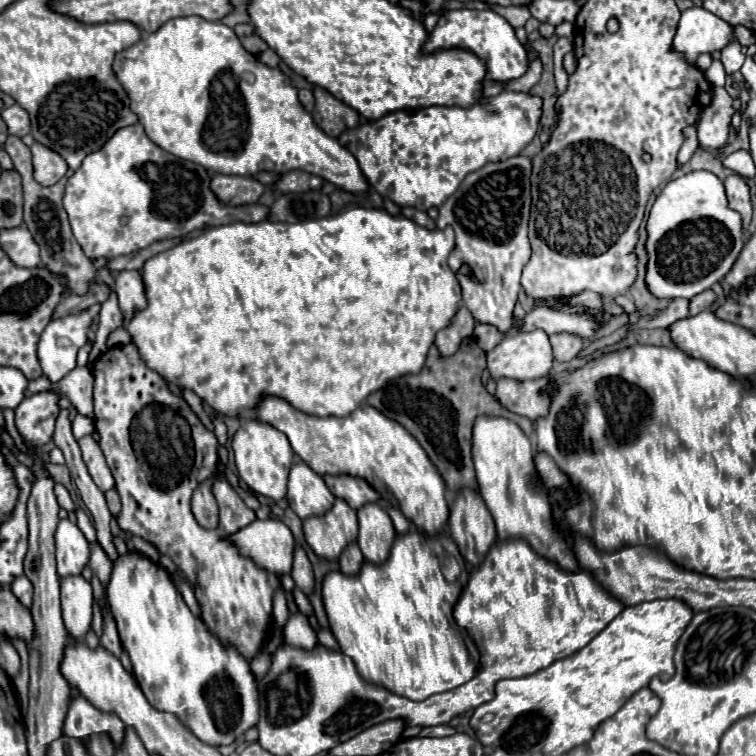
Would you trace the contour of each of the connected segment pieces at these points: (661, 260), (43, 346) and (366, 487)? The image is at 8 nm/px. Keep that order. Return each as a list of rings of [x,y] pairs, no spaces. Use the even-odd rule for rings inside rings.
[[[696,170],[670,180],[656,196],[646,220],[646,286],[656,298],[692,298],[720,282],[734,266],[742,246],[742,218],[728,208],[722,180]]]
[[[95,304],[86,312],[52,320],[44,328],[38,344],[38,358],[44,376],[52,384],[60,382],[68,372],[76,368],[76,354],[86,344],[88,326],[99,311],[100,304]]]
[[[324,476],[324,482],[328,484],[328,490],[336,496],[346,500],[352,508],[360,508],[368,502],[376,502],[378,494],[376,490],[362,478],[354,476]]]

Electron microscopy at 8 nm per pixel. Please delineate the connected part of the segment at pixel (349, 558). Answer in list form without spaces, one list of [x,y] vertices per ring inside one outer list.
[[[356,542],[348,544],[348,548],[340,554],[340,570],[344,574],[350,574],[350,576],[356,574],[360,570],[362,562],[364,562],[364,556],[362,556],[362,552],[360,552]]]

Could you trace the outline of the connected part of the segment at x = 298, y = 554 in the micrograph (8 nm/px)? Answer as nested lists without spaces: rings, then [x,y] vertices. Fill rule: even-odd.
[[[296,546],[294,548],[294,566],[292,566],[292,578],[296,582],[296,586],[304,592],[310,594],[314,588],[314,574],[312,574],[312,564],[306,556],[306,550]]]

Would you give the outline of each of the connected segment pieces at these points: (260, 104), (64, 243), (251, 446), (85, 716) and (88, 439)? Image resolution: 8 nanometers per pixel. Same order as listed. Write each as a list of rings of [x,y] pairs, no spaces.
[[[202,16],[172,18],[134,46],[118,52],[112,72],[128,92],[130,108],[136,112],[146,136],[182,160],[196,162],[210,172],[238,176],[254,176],[260,170],[278,174],[304,170],[358,196],[366,196],[370,190],[356,158],[336,138],[326,136],[316,126],[312,114],[300,104],[298,90],[290,78],[280,68],[270,68],[244,50],[234,30],[222,22],[210,22]]]
[[[8,136],[6,140],[6,150],[14,162],[14,168],[22,174],[22,184],[24,184],[24,222],[26,228],[32,232],[32,238],[40,246],[40,258],[42,264],[56,276],[64,278],[66,288],[70,294],[84,296],[94,284],[96,284],[96,268],[90,258],[82,252],[80,244],[72,236],[68,216],[62,208],[62,194],[64,194],[64,184],[66,180],[60,180],[54,186],[40,186],[32,178],[32,160],[30,160],[30,148],[18,138],[18,136]]]
[[[258,418],[246,420],[232,436],[232,450],[234,450],[234,458],[236,458],[238,476],[250,486],[250,490],[254,490],[266,498],[272,498],[272,500],[282,500],[286,496],[288,470],[292,466],[294,452],[292,452],[288,438],[280,430],[272,428],[270,424],[258,420]]]
[[[76,696],[68,708],[68,724],[64,722],[64,734],[72,738],[88,738],[90,734],[106,732],[118,746],[124,738],[124,722],[116,714],[108,714],[92,706],[84,696]]]
[[[84,436],[80,442],[80,448],[82,448],[82,456],[84,456],[84,462],[86,462],[86,468],[94,480],[94,484],[106,492],[106,490],[112,490],[114,488],[114,478],[110,474],[110,468],[106,466],[106,458],[104,454],[100,452],[100,446],[92,440],[92,436]]]

